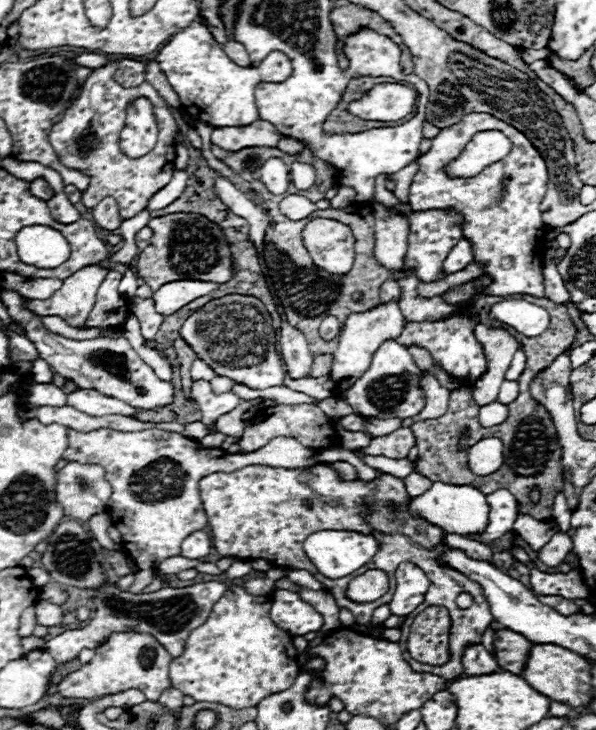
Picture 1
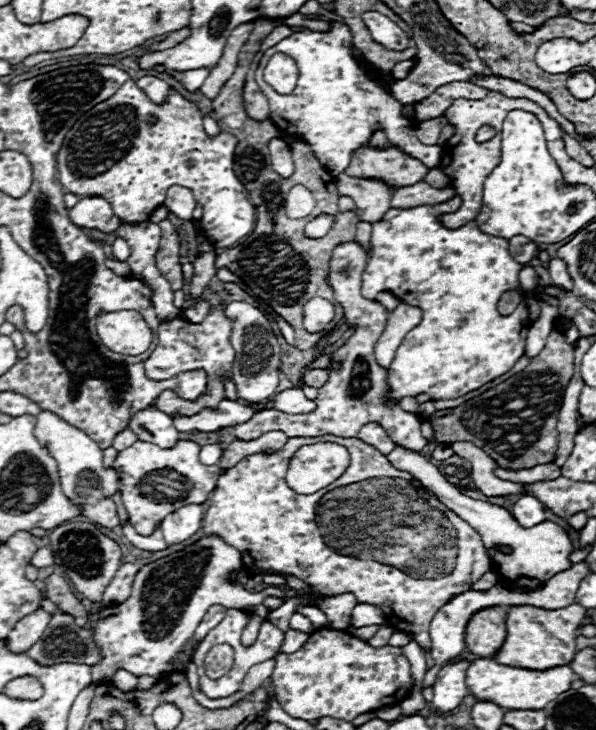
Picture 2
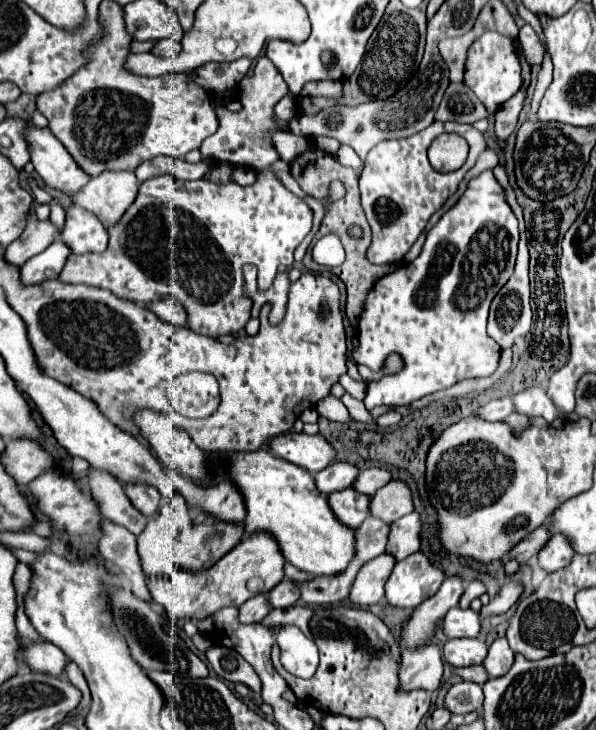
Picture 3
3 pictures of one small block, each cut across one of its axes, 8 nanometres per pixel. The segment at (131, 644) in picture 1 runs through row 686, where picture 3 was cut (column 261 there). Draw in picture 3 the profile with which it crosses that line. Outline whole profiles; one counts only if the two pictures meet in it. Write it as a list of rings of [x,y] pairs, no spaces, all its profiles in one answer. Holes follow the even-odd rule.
[[[266,56],[258,58],[252,74],[244,76],[244,80],[240,80],[242,110],[240,112],[230,112],[224,104],[214,104],[212,106],[216,116],[218,116],[218,130],[212,138],[208,138],[200,146],[202,162],[226,160],[226,162],[232,162],[236,166],[248,166],[254,172],[260,172],[260,170],[268,168],[272,162],[276,162],[278,152],[274,150],[266,132],[282,130],[282,126],[276,124],[272,108],[286,94],[288,94],[288,84],[284,84],[284,78],[280,76],[278,68]]]

